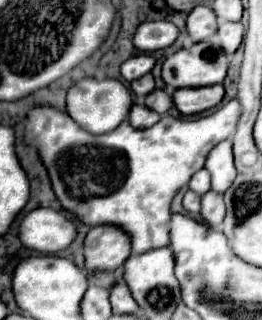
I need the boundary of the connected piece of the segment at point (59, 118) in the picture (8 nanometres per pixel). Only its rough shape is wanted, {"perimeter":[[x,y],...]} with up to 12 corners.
{"perimeter":[[238,100],[88,134],[26,118],[52,188],[134,254],[168,246],[170,202],[232,136]]}

